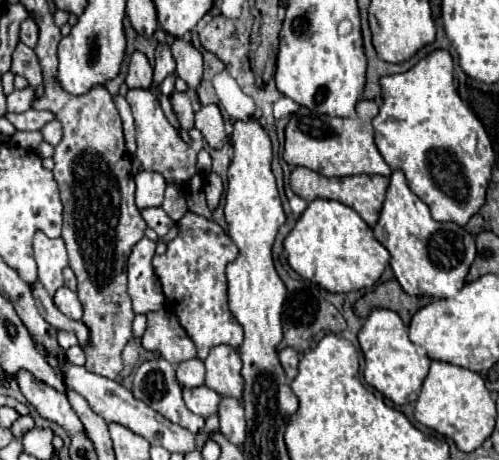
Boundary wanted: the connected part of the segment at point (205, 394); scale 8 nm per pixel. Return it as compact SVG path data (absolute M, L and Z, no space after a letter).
M198 386L198 388L182 388L182 394L184 394L184 402L186 406L194 412L194 414L200 414L204 418L208 418L210 414L214 414L218 410L218 402L220 402L220 396L206 388L206 386Z

